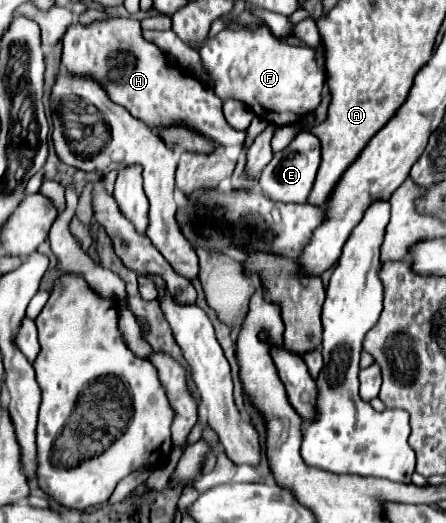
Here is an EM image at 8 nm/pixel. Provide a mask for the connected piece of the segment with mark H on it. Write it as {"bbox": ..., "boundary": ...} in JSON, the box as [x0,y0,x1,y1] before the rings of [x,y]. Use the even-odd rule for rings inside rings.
{"bbox":[62,17,246,147],"boundary":[[[110,17],[92,21],[90,25],[74,23],[68,27],[62,39],[62,65],[70,73],[92,75],[106,89],[112,101],[126,107],[134,117],[142,119],[150,129],[166,127],[172,123],[186,123],[198,133],[214,139],[218,145],[238,145],[244,147],[246,133],[232,129],[222,113],[222,103],[216,93],[212,93],[204,83],[192,79],[188,71],[180,73],[170,67],[162,55],[162,51],[142,41],[140,23],[136,19]]]}

